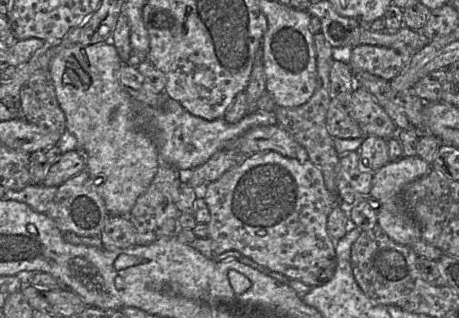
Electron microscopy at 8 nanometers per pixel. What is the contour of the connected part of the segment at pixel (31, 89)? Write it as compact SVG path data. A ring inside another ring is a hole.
M49 69L37 70L20 90L21 111L24 119L63 136L66 117L57 99Z

